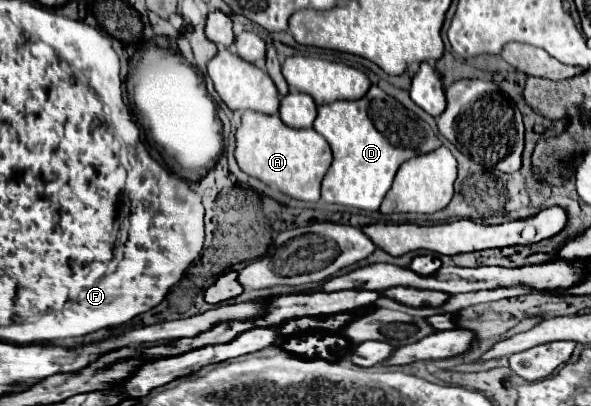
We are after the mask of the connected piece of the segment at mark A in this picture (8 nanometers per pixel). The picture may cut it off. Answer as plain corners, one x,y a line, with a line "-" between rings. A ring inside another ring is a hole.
244,112
242,124
236,132
236,160
242,172
266,184
274,184
280,192
296,200
318,202
320,182
332,164
332,150
314,128
294,130
286,126
278,116

